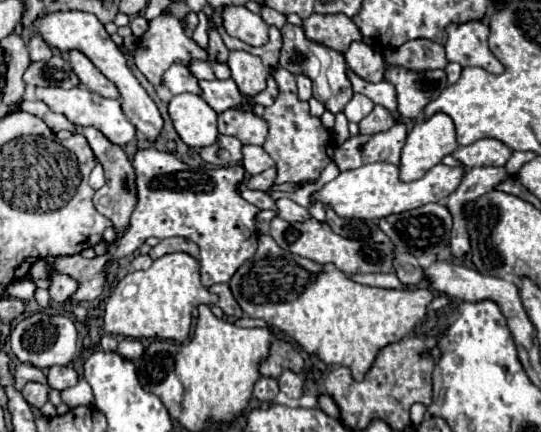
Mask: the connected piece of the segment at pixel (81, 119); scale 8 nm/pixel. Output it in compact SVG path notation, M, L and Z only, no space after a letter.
M43 87L37 89L37 99L41 99L43 103L47 103L51 107L51 111L55 113L63 113L71 123L75 125L91 125L95 129L99 129L113 145L125 147L127 143L131 143L135 139L135 125L125 117L125 113L121 111L121 103L117 99L105 99L99 97L97 93L91 93L85 87L71 87L69 91L65 89L51 89L51 87Z

